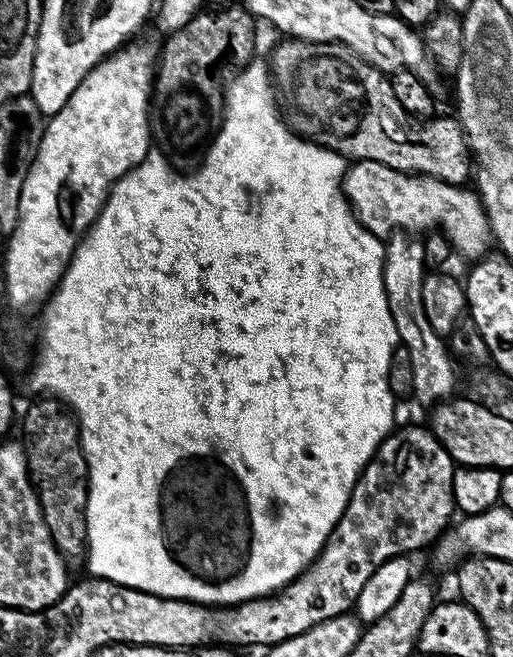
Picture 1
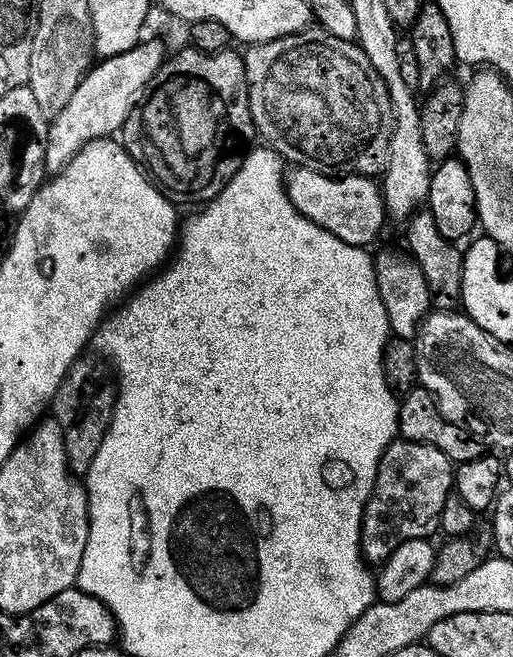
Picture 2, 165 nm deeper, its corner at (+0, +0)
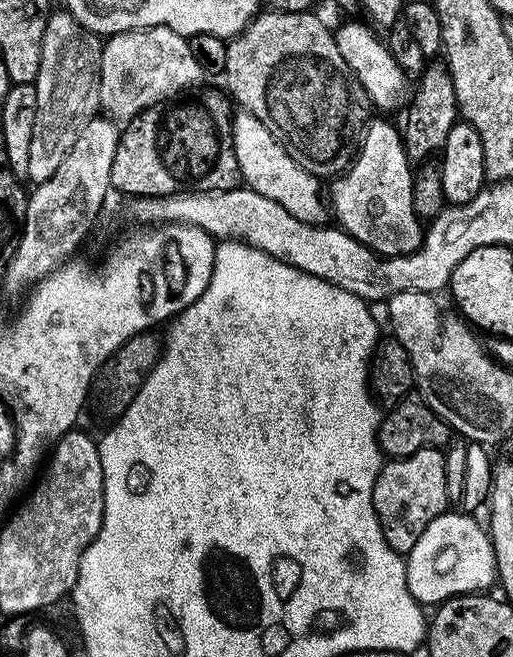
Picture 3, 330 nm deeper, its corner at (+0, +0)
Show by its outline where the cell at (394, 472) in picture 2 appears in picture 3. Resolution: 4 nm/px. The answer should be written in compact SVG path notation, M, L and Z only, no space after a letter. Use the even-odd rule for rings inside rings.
M423 448L409 456L397 456L381 463L372 501L386 542L395 552L409 552L414 542L422 538L422 530L426 530L434 518L449 511L444 452L438 448Z

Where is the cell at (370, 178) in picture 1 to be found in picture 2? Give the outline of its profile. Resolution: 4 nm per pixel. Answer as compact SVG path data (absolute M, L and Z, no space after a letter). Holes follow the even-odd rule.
M296 166L287 173L286 187L290 202L303 216L322 226L322 230L330 230L330 234L342 238L347 244L371 245L380 227L386 224L382 188L371 176L325 174Z

